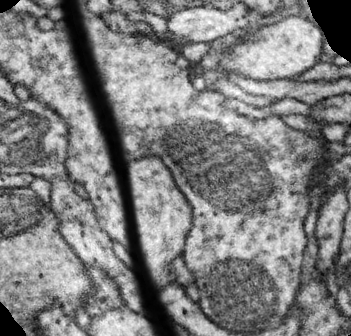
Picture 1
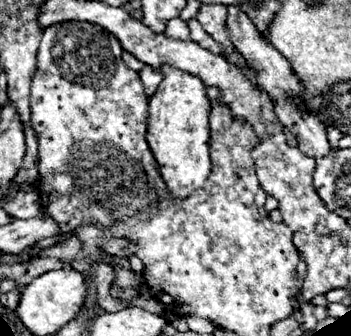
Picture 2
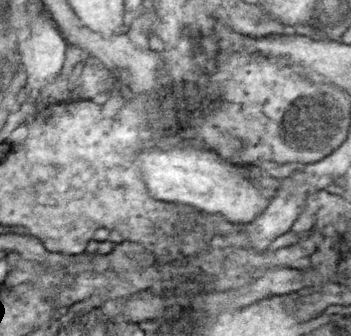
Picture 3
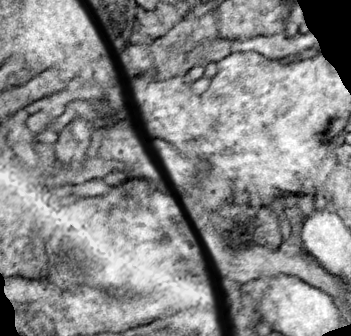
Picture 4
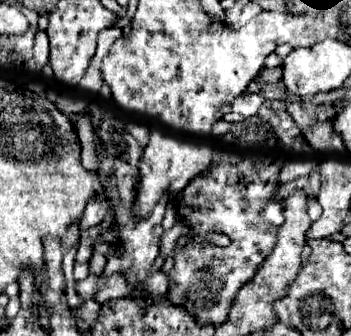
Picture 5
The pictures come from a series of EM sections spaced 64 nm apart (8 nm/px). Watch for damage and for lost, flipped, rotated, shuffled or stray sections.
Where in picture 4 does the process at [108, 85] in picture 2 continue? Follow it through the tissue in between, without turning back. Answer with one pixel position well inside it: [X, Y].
[256, 130]

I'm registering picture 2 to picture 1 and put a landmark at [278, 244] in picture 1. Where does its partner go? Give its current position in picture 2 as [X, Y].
[53, 104]

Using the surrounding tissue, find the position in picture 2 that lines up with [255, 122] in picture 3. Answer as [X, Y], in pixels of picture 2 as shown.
[104, 110]

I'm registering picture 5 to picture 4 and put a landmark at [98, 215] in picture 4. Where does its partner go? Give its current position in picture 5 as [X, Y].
[192, 249]

